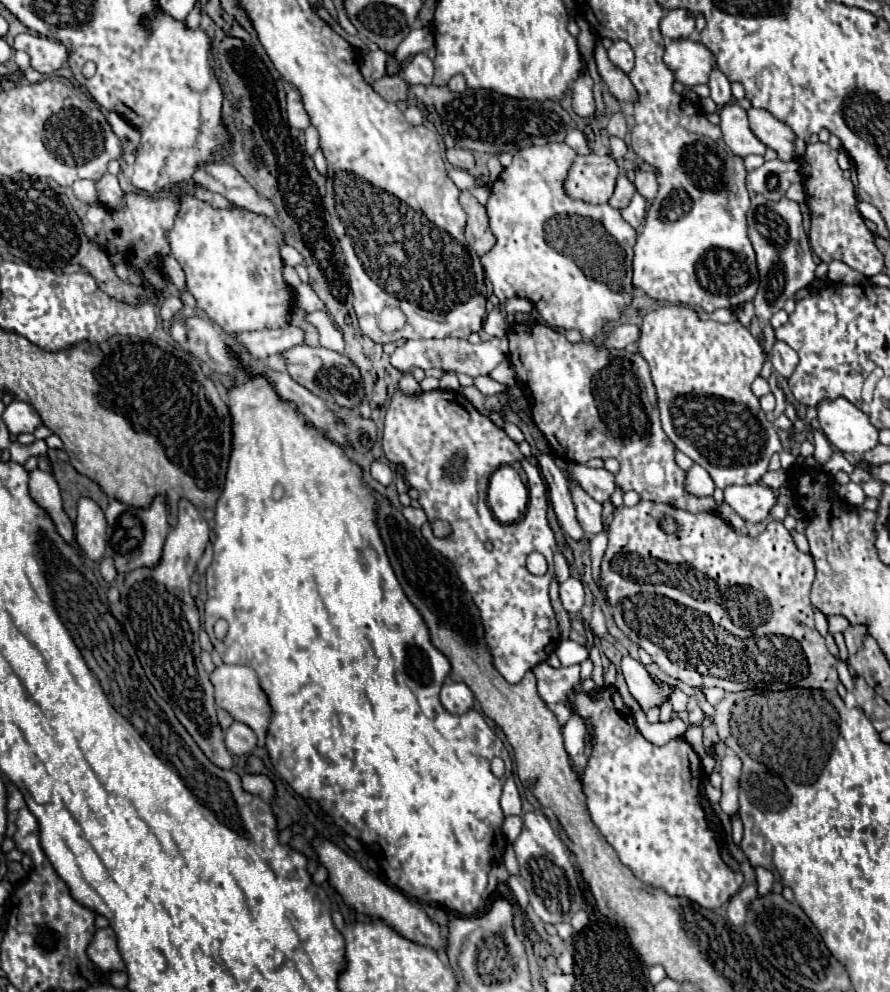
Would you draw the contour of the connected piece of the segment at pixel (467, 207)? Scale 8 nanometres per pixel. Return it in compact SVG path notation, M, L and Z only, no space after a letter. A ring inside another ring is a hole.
M468 190L460 194L460 204L468 214L466 240L478 256L484 256L494 246L494 232L490 232L488 226L488 212Z

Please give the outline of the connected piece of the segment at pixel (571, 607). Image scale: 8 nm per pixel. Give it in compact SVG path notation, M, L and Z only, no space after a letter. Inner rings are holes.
M572 576L566 582L562 582L560 584L560 600L570 614L580 612L580 608L584 604L584 586L582 586L582 582L578 578L572 578Z

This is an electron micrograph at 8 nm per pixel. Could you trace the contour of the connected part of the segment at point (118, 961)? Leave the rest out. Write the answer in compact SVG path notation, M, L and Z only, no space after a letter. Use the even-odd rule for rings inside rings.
M112 928L96 930L94 940L88 946L88 958L104 972L122 972L126 966L122 964L122 956L116 948L116 934Z

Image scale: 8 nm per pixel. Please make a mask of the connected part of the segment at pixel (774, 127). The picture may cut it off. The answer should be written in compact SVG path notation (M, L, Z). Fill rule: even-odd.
M758 108L748 110L748 120L750 120L750 130L762 144L766 144L766 148L772 148L780 160L786 162L792 160L796 136L784 122L776 120L770 112Z

